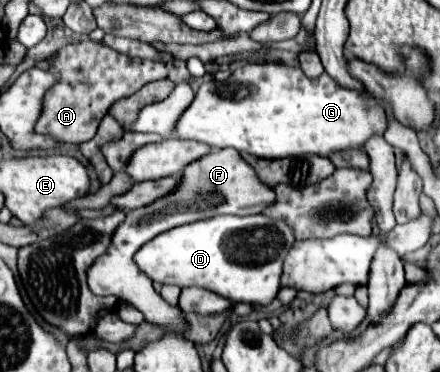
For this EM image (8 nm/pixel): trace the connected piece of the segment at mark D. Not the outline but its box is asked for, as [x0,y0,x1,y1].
[134,215,294,305]

